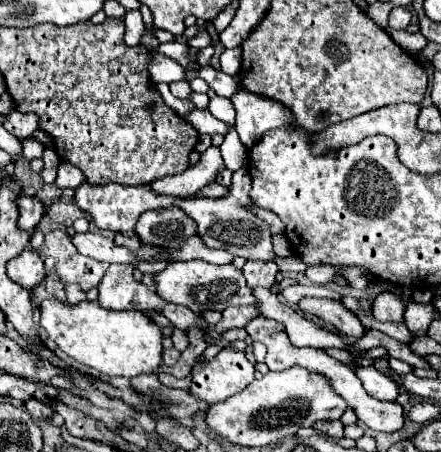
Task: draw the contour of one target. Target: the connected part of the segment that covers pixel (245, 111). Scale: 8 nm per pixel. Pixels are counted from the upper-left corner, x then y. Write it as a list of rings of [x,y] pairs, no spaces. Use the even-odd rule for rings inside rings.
[[[241,90],[231,96],[233,108],[237,110],[237,124],[235,130],[245,146],[253,146],[263,132],[279,126],[287,126],[293,122],[293,114],[283,104],[261,98],[253,92]]]

